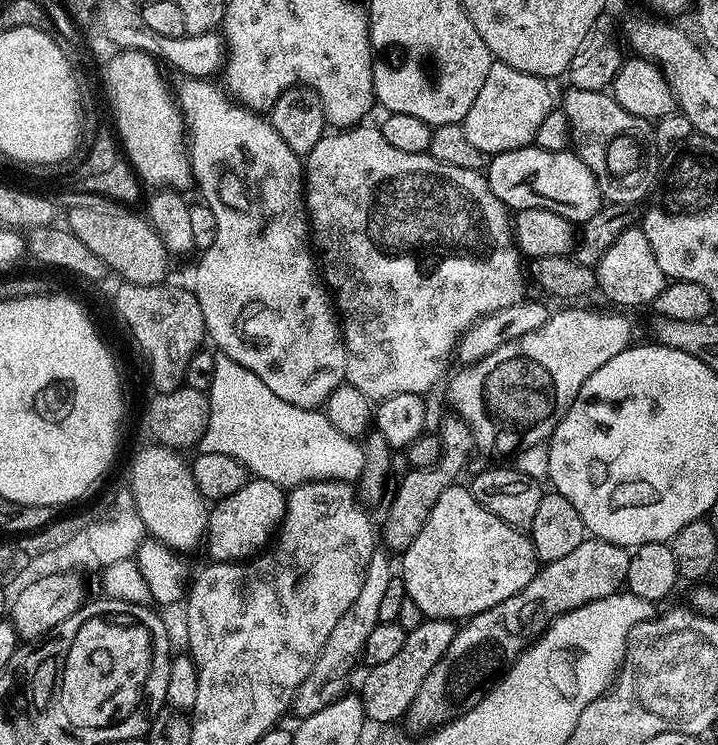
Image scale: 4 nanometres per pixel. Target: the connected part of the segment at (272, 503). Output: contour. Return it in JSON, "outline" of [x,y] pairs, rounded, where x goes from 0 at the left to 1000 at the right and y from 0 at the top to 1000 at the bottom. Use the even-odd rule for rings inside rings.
{"outline":[[[348,642],[343,652],[320,663],[320,668],[299,672],[290,689],[287,732],[295,745],[291,748],[301,754],[334,754],[355,748],[386,718],[396,698],[397,675],[397,656],[361,642]]]}

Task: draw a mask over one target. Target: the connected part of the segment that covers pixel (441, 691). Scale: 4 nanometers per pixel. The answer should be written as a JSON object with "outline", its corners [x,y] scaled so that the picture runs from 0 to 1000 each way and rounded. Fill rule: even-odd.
{"outline":[[[816,722],[788,749],[756,758],[716,803],[682,813],[682,819],[656,828],[636,847],[610,894],[593,905],[593,915],[588,915],[588,926],[577,937],[571,961],[585,972],[611,974],[663,950],[733,866],[751,856],[774,828],[865,793],[873,785],[876,765],[876,737],[829,722]]]}

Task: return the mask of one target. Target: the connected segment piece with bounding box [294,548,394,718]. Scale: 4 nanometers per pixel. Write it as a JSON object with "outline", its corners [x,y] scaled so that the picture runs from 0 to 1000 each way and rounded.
{"outline":[[[525,736],[517,745],[515,760],[511,762],[500,803],[490,809],[490,817],[471,835],[471,840],[465,846],[465,851],[460,851],[454,867],[448,867],[448,878],[443,883],[437,899],[429,907],[429,914],[412,930],[409,956],[414,956],[414,962],[422,964],[432,958],[443,958],[443,953],[454,953],[454,948],[460,948],[472,934],[478,934],[486,928],[485,917],[490,913],[490,901],[494,899],[496,890],[499,893],[503,890],[510,856],[515,856],[521,840],[529,836],[526,819],[538,787],[543,787],[543,781],[549,776],[543,749],[546,749],[545,740],[538,736]]]}

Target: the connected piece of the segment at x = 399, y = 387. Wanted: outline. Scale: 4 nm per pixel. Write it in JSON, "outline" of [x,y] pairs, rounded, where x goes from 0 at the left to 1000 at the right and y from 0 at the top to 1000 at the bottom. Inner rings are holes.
{"outline":[[[492,169],[483,174],[468,174],[461,180],[453,180],[443,191],[443,196],[437,196],[437,201],[429,204],[426,272],[432,322],[443,340],[443,354],[448,361],[451,379],[465,393],[468,417],[476,426],[479,463],[485,471],[479,509],[487,518],[499,518],[499,523],[504,523],[504,529],[510,529],[514,537],[528,540],[549,529],[572,526],[596,529],[613,509],[614,511],[620,509],[618,498],[624,494],[624,481],[631,479],[642,447],[650,444],[670,426],[727,403],[724,395],[727,344],[716,321],[716,301],[710,294],[710,281],[691,264],[688,255],[682,255],[680,238],[674,231],[643,228],[643,223],[621,223],[621,217],[610,217],[595,204],[564,207],[550,196],[543,196],[538,185],[532,185],[528,170],[507,170]]]}

